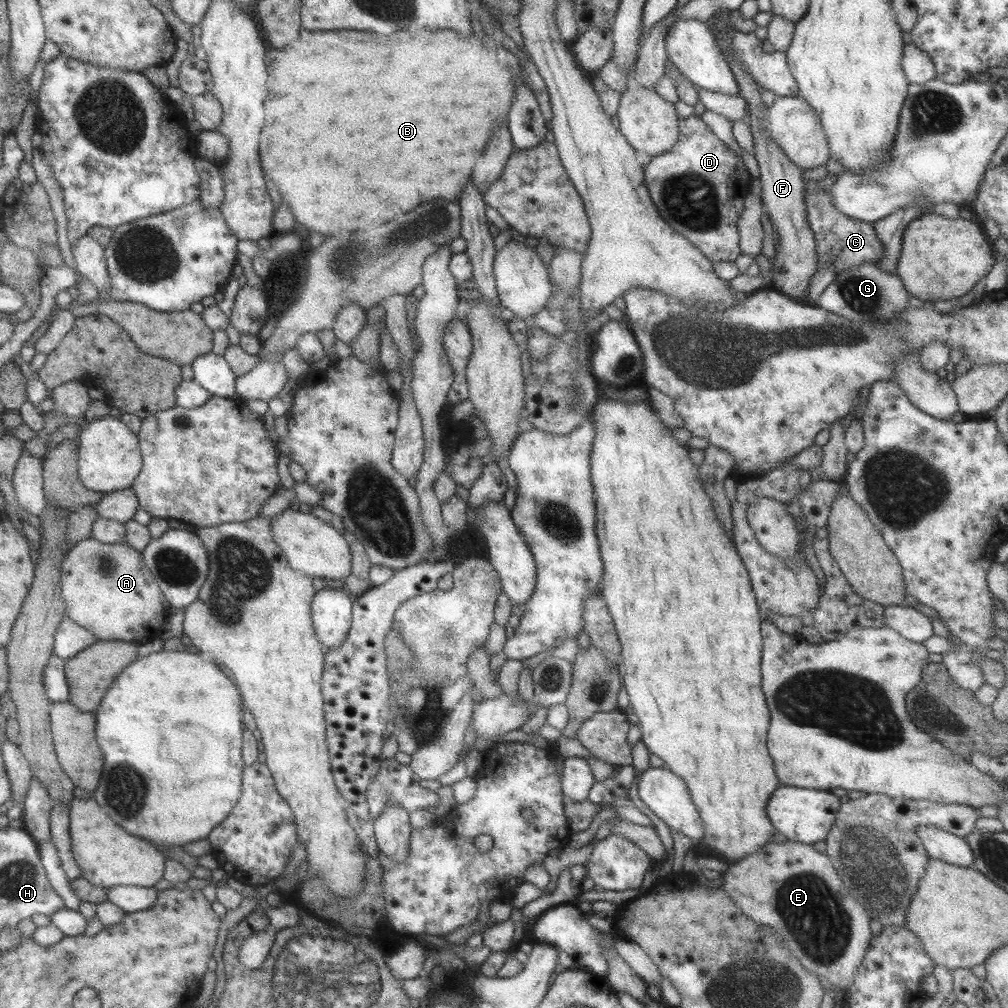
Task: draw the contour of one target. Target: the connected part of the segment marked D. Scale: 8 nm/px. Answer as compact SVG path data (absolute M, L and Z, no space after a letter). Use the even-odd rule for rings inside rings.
M691 115L687 118L678 119L677 121L677 142L669 149L667 152L663 152L663 154L650 157L650 161L643 167L643 176L644 183L647 187L647 190L650 194L650 198L653 201L655 208L657 208L657 212L659 212L659 216L669 224L672 230L681 234L681 236L685 236L691 244L695 248L698 248L705 258L709 261L720 262L734 262L739 254L742 254L739 248L739 234L737 230L737 219L739 219L739 213L743 210L743 201L746 196L750 192L752 177L746 172L746 166L739 155L735 154L735 152L731 152L721 140L719 140L715 134L713 135L709 127L701 120L698 115Z

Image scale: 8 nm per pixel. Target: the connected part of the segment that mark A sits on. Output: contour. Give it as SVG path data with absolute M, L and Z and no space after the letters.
M93 538L82 539L81 541L75 542L75 544L66 552L61 559L61 568L60 568L60 593L63 599L63 604L65 604L64 614L73 620L75 624L91 631L97 640L99 641L125 641L128 643L138 643L143 639L153 639L158 637L161 631L163 623L167 621L169 616L173 615L174 608L165 600L163 593L161 592L159 586L152 572L149 572L149 569L145 566L145 563L142 559L142 554L131 548L131 546L126 543L118 544L104 544L94 540Z

